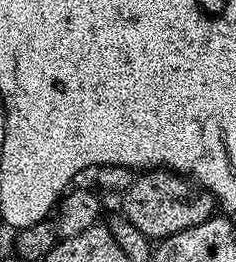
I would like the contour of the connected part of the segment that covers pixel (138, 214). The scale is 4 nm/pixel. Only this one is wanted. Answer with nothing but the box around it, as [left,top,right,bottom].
[121,169,217,239]

